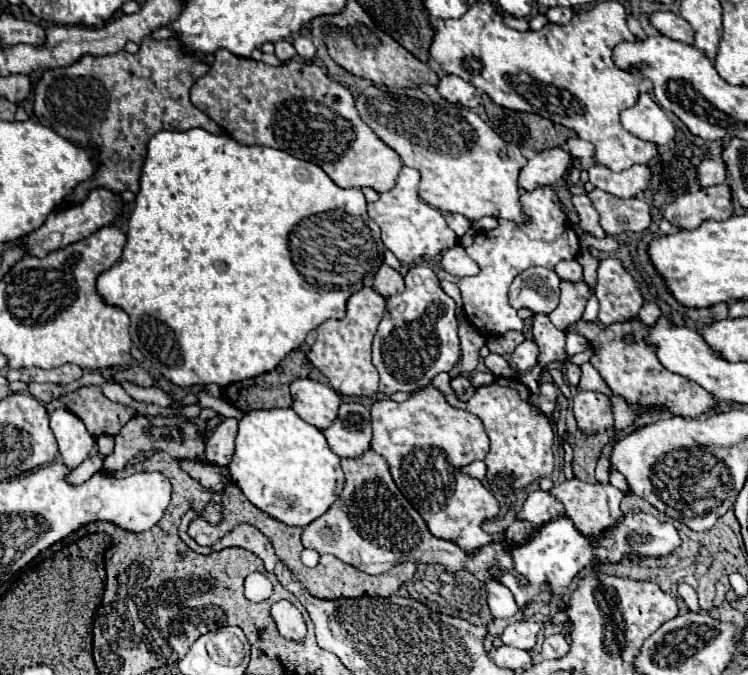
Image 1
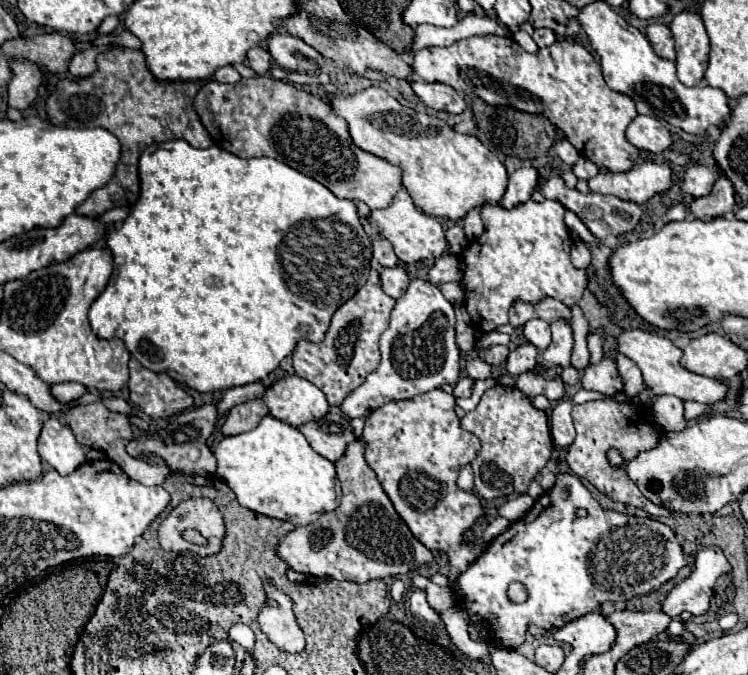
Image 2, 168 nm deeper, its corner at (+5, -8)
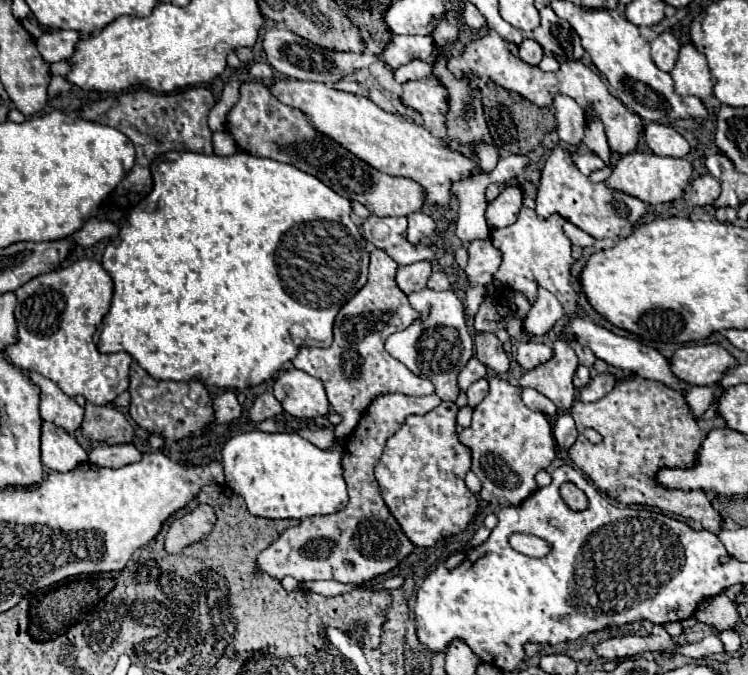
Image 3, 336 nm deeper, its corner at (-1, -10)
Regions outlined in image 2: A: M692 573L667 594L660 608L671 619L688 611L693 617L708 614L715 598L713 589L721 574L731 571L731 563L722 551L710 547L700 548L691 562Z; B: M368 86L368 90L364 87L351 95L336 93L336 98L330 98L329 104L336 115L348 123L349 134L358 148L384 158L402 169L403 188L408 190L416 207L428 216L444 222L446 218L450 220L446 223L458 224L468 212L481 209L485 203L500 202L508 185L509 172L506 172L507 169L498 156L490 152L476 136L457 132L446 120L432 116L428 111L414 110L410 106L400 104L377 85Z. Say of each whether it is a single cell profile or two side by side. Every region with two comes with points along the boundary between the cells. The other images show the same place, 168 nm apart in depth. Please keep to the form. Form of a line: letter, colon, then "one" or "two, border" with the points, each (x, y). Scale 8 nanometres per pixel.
A: one
B: one

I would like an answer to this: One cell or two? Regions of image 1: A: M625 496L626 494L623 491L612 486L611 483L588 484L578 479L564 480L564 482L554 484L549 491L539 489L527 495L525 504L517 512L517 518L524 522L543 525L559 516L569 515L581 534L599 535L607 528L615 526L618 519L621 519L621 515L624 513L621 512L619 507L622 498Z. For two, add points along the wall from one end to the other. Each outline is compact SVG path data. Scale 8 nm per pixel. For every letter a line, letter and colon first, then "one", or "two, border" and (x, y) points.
A: two, border (547, 491), (564, 507), (566, 514)

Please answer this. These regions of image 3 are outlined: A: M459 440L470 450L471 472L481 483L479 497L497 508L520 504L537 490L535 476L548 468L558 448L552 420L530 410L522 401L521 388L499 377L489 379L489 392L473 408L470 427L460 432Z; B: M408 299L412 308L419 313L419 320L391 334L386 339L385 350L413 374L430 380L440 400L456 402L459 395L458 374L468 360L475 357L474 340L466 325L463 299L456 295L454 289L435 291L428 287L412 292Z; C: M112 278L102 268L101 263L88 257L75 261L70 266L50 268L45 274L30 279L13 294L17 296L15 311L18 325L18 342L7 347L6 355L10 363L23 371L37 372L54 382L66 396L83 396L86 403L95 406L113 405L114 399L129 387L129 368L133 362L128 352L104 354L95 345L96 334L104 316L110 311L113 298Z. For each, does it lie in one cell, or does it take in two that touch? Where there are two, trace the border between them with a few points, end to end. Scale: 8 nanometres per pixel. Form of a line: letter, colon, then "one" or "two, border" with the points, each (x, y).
A: one
B: one
C: one

